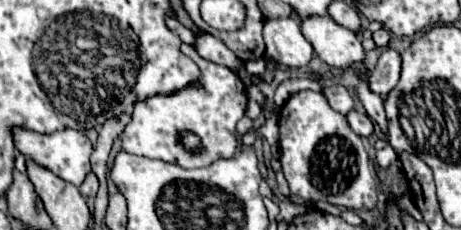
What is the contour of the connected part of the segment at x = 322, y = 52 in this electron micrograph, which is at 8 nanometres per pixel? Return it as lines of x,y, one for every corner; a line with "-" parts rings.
308,16
302,20
302,34
312,44
314,52
334,68
348,68
364,60
364,48
354,32
342,28
330,16

